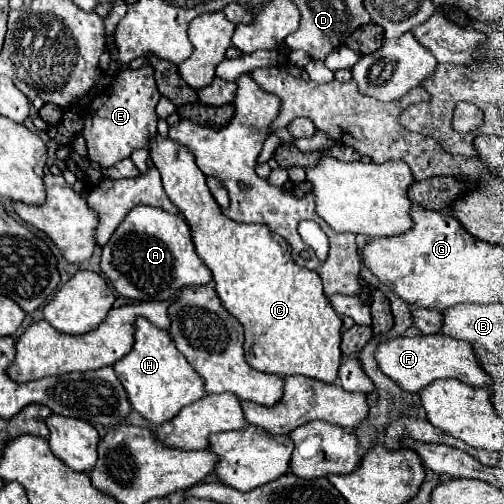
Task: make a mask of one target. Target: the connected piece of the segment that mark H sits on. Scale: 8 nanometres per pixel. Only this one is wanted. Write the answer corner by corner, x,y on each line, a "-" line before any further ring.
140,317
134,333
134,347
130,355
114,363
118,381
124,385
132,407
154,427
174,419
178,411
206,395
204,379
192,369
184,355
174,347
168,331
158,329
148,319

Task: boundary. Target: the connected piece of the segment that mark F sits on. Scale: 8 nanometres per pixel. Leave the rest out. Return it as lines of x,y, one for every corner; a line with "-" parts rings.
420,335
420,337
398,337
386,341
376,351
376,361
380,369
392,377
402,389
410,393
420,393
426,385
436,379
458,379
470,387
490,387
494,377
486,373
476,357
476,351
466,341
450,339
448,335

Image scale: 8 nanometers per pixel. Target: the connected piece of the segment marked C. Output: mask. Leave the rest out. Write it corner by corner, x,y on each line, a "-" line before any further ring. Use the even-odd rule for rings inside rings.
154,135
148,153
162,175
166,195
190,223
196,253
212,271
222,305
244,327
246,361
262,373
280,377
306,375
334,383
342,359
342,319
330,307
320,277
296,267
290,257
290,245
266,225
244,225
224,217
206,187
204,173
200,173
184,145
170,137

